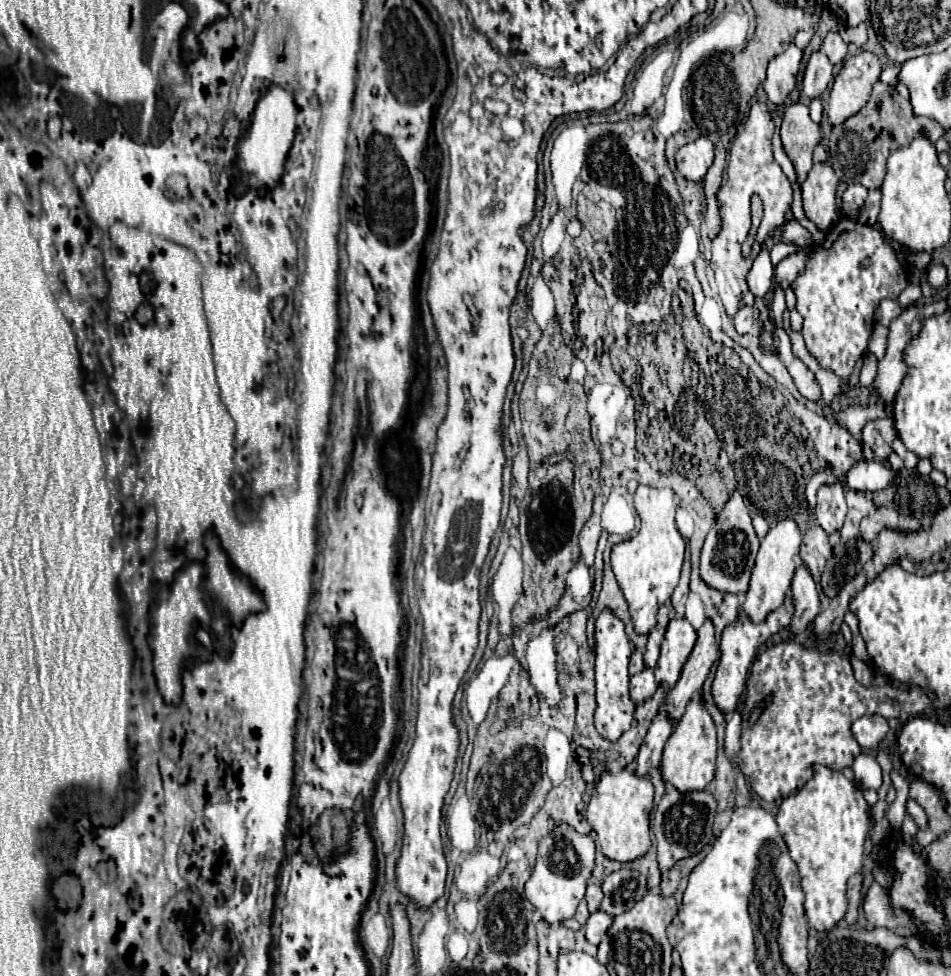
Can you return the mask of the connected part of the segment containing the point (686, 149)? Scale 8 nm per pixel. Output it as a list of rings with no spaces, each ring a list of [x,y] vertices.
[[[696,138],[688,142],[676,152],[676,168],[686,180],[702,182],[706,170],[712,166],[714,160],[714,146],[708,138]]]

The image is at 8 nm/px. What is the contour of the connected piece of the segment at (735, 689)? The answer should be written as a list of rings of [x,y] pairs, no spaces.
[[[786,596],[786,602],[776,612],[772,612],[772,616],[768,616],[768,620],[764,620],[762,624],[754,624],[746,616],[742,616],[736,624],[730,624],[728,628],[724,628],[722,640],[720,640],[720,662],[718,662],[718,668],[716,668],[714,682],[712,682],[712,696],[714,696],[714,702],[716,702],[716,706],[722,714],[728,714],[738,706],[738,702],[744,694],[748,670],[752,666],[752,660],[756,656],[758,646],[764,644],[778,630],[788,628],[792,614],[794,614],[794,606],[792,606],[790,596]]]

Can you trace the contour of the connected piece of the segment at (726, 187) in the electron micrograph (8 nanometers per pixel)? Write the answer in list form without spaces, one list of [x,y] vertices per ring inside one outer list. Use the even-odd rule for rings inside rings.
[[[756,102],[750,108],[750,114],[748,114],[744,128],[738,132],[736,140],[732,142],[730,158],[728,158],[728,170],[726,170],[726,184],[722,184],[720,192],[716,194],[722,226],[720,226],[720,232],[716,234],[716,238],[712,240],[712,256],[714,256],[714,264],[720,262],[724,266],[712,266],[712,270],[714,270],[714,278],[716,278],[716,286],[718,286],[722,304],[724,304],[730,318],[734,318],[734,314],[740,308],[740,296],[748,292],[746,290],[748,264],[758,256],[768,234],[784,222],[784,216],[792,204],[792,182],[786,178],[780,164],[774,160],[772,134],[774,134],[772,110],[764,102]],[[752,194],[760,194],[760,198],[764,202],[764,216],[762,216],[762,224],[758,228],[750,258],[742,258],[740,246],[742,246],[746,232],[750,228],[750,196]]]

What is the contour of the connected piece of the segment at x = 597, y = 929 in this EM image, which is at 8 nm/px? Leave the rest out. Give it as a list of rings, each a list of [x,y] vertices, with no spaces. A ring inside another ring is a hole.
[[[598,910],[598,912],[594,912],[594,914],[590,914],[590,918],[588,918],[588,922],[586,922],[586,940],[590,942],[590,944],[600,944],[600,940],[602,940],[602,936],[608,932],[608,928],[612,926],[612,918],[606,914],[606,912],[602,912],[602,910]]]

